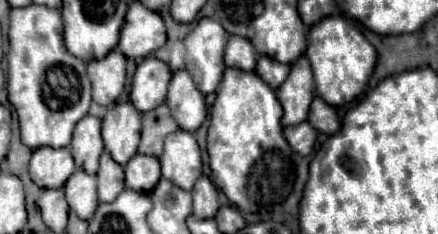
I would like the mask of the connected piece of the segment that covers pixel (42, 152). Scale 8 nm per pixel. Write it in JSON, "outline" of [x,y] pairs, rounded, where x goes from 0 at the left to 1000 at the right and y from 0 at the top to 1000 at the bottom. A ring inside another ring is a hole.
{"outline":[[[91,628],[78,637],[68,679],[68,765],[87,799],[132,808],[151,782],[151,765],[169,739],[169,679],[160,637],[123,637],[123,628]]]}

